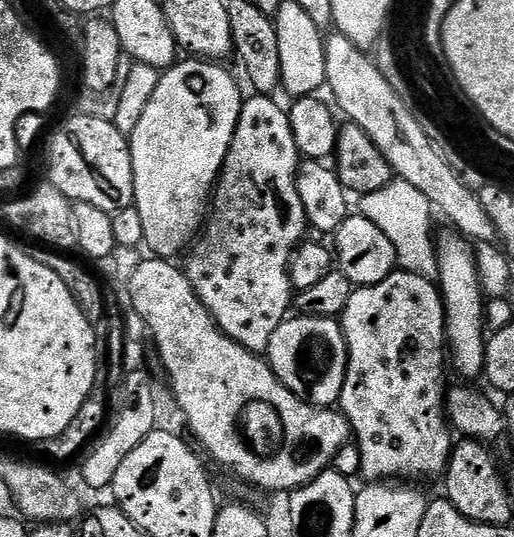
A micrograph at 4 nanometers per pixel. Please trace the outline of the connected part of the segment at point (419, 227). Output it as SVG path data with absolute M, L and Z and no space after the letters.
M395 178L388 186L384 186L384 190L361 197L360 204L360 214L368 218L368 222L376 222L376 226L384 230L388 242L392 242L392 250L396 250L398 259L397 267L401 271L423 276L425 280L437 277L436 235L430 225L432 205L420 190L416 190L409 182Z

